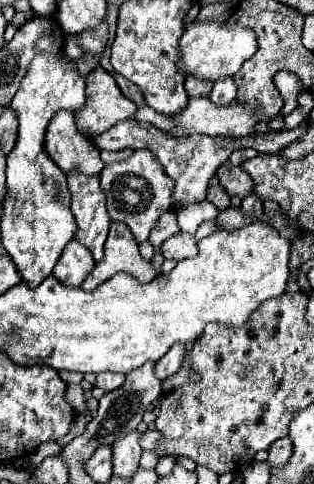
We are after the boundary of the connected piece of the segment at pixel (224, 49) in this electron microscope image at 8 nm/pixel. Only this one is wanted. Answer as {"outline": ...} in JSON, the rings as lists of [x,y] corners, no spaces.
{"outline":[[[193,21],[185,33],[179,39],[181,47],[181,65],[179,69],[185,73],[185,77],[197,77],[197,79],[209,79],[219,81],[223,77],[233,77],[241,65],[255,55],[257,41],[255,33],[247,27],[227,25],[227,23],[215,23],[215,21]]]}

